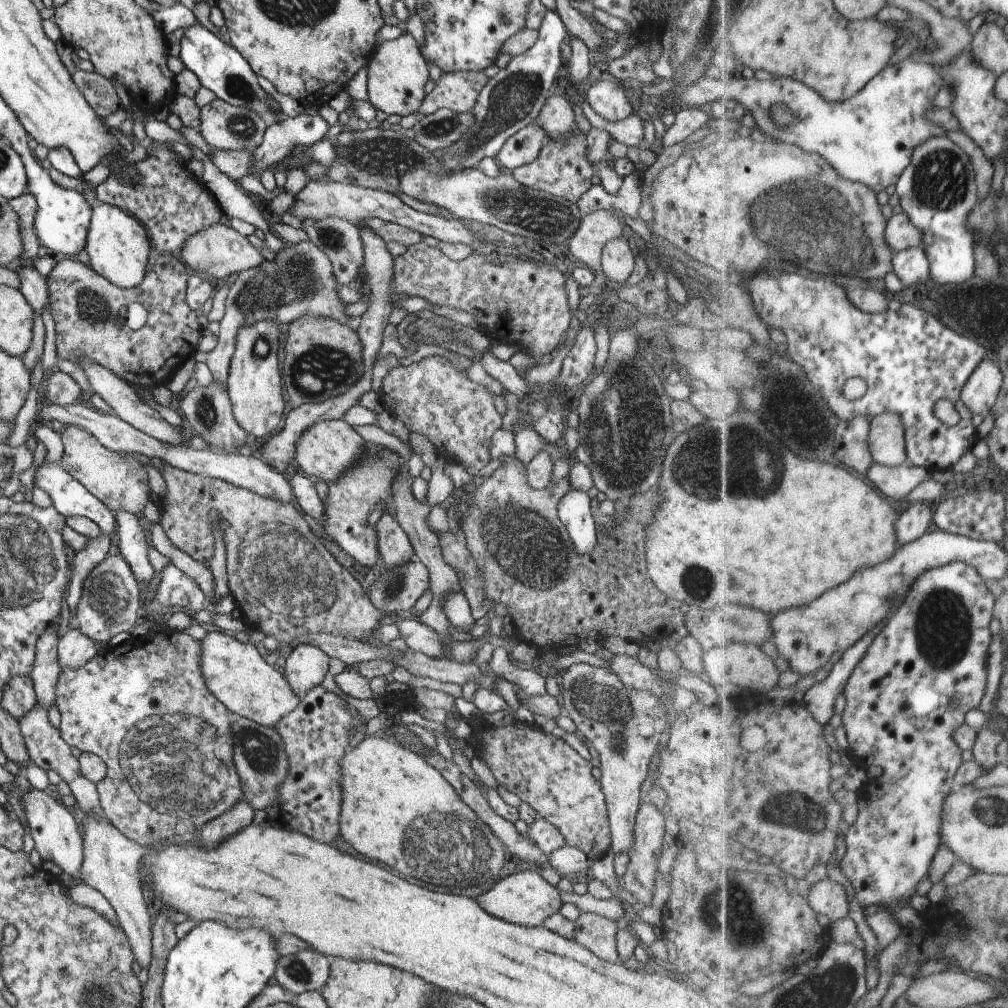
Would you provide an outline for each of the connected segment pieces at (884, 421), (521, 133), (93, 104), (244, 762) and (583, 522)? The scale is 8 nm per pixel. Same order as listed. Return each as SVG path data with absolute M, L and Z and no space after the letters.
M889 411L872 417L869 446L874 462L885 466L909 463L903 418Z
M537 123L529 124L509 136L493 159L497 166L513 171L535 160L545 140L543 128Z
M77 68L70 78L74 88L83 96L97 117L103 118L121 108L120 100L109 79L95 72L84 72Z
M236 716L229 724L229 739L232 740L232 767L239 778L242 798L255 812L265 811L276 799L278 785L286 776L288 763L280 740L273 728L262 726Z
M568 489L557 504L557 517L568 535L577 558L588 554L596 544L596 528L590 512L590 496Z

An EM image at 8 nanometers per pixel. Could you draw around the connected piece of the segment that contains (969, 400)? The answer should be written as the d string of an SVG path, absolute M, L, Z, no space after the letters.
M983 360L977 370L967 379L963 388L962 401L973 414L985 415L993 411L1003 388L1002 367L993 360Z

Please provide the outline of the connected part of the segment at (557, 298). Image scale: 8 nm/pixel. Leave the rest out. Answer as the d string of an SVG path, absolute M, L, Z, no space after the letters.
M420 242L395 256L391 290L418 296L435 306L448 306L470 314L489 338L513 344L531 356L554 354L569 326L571 312L559 269L539 261L516 260L498 252L491 257L474 254L453 262L436 247Z

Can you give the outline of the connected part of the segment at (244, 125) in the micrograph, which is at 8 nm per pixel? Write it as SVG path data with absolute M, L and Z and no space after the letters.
M214 99L200 109L198 131L211 149L223 151L253 151L261 143L267 124L251 110L230 106L220 99Z

